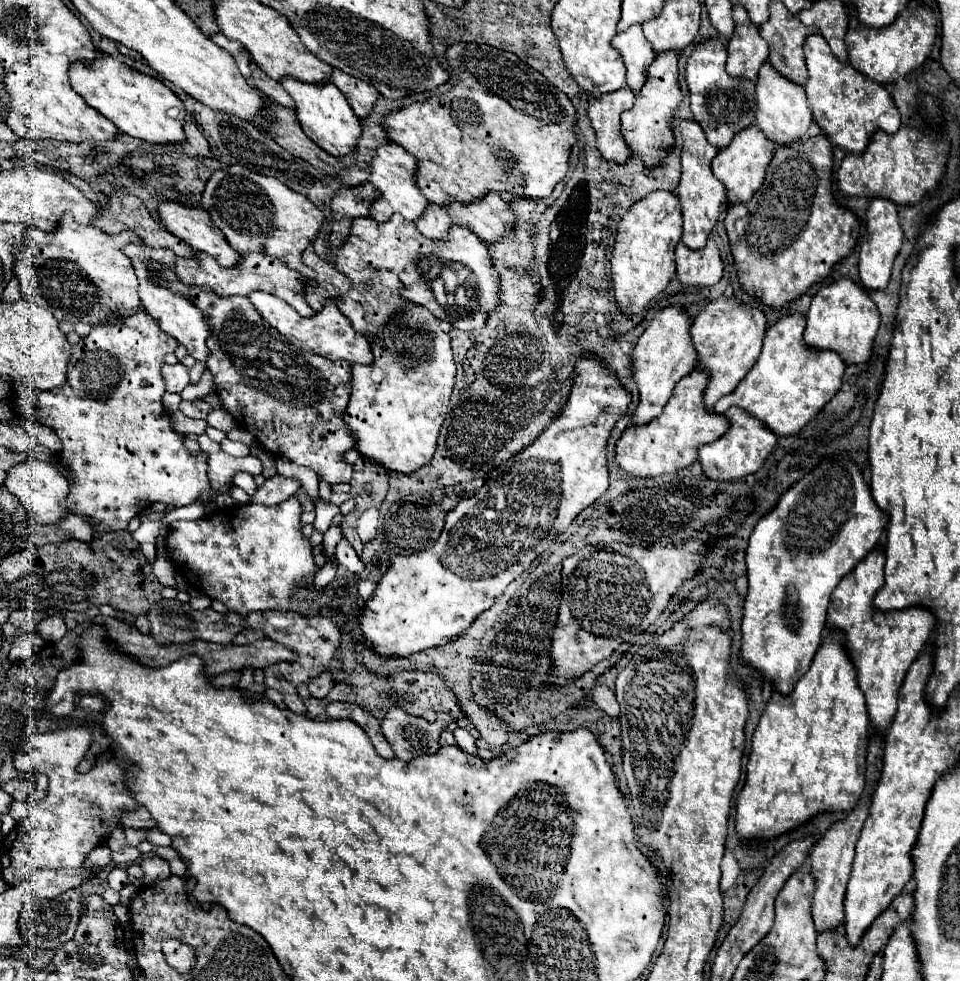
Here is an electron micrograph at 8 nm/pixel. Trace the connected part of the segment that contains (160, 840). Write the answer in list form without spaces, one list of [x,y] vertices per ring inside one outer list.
[[[150,827],[150,829],[142,829],[142,831],[144,831],[148,843],[152,843],[152,845],[164,845],[164,847],[170,845],[170,837],[168,837],[166,833],[162,833],[162,831],[154,829],[154,827]]]

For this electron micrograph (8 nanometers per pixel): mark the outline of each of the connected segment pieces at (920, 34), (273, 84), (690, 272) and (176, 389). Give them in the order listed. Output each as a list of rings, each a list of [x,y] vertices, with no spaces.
[[[920,7],[916,11],[904,11],[892,25],[884,29],[860,27],[848,31],[844,41],[848,47],[848,63],[870,81],[888,85],[906,77],[926,61],[936,41],[936,19],[928,9]]]
[[[252,61],[250,63],[252,67],[252,79],[254,79],[254,85],[268,97],[272,97],[276,103],[282,103],[284,107],[294,107],[294,101],[284,93],[284,89],[280,87],[278,81],[270,79],[266,73],[262,73],[262,69]]]
[[[714,239],[700,251],[686,249],[682,243],[676,247],[676,279],[682,285],[712,287],[722,277],[722,259]]]
[[[182,363],[164,365],[162,367],[162,377],[166,381],[166,391],[168,393],[182,393],[182,389],[190,383],[188,369]]]

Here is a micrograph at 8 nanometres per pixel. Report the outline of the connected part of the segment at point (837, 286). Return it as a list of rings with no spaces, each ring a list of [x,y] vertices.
[[[848,277],[838,279],[836,283],[822,287],[810,305],[806,315],[804,343],[816,351],[832,351],[840,355],[846,365],[868,363],[872,355],[872,343],[880,325],[880,315],[876,305],[870,301],[866,291],[850,281]]]

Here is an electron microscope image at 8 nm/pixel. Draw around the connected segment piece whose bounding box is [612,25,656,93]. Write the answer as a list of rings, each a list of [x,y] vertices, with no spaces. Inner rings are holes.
[[[632,25],[626,33],[618,33],[612,39],[612,47],[622,55],[624,65],[628,69],[626,85],[638,93],[646,81],[648,67],[656,59],[656,53],[650,49],[650,43],[646,41],[642,27]]]

